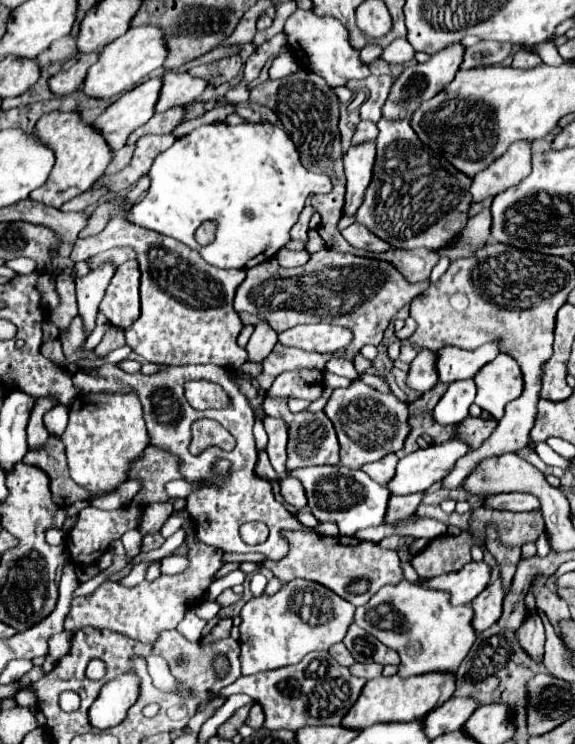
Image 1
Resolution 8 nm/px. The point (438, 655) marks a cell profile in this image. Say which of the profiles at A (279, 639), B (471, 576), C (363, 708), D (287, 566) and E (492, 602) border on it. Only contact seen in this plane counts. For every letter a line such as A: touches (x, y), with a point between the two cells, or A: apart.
A: touches (353, 614)
B: touches (437, 590)
C: touches (424, 674)
D: touches (379, 590)
E: touches (471, 619)

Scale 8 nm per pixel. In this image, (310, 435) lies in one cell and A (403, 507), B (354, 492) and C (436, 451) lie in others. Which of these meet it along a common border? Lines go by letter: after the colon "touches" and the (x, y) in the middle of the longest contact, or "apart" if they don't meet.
A: apart
B: touches (315, 465)
C: apart

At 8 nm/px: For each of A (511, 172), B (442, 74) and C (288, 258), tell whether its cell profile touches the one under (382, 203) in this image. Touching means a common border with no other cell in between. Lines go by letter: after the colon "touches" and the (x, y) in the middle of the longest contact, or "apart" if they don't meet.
A: touches (469, 192)
B: touches (394, 120)
C: apart

